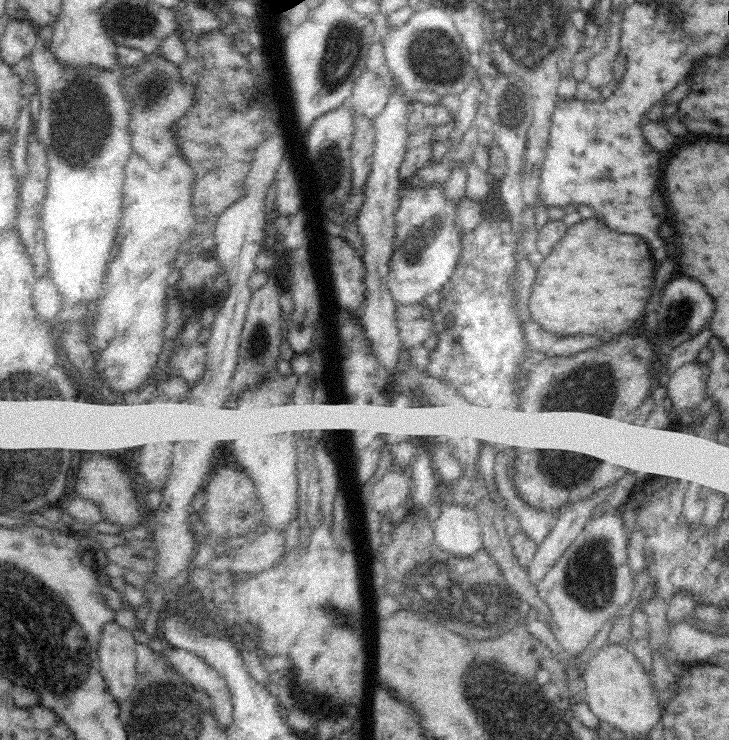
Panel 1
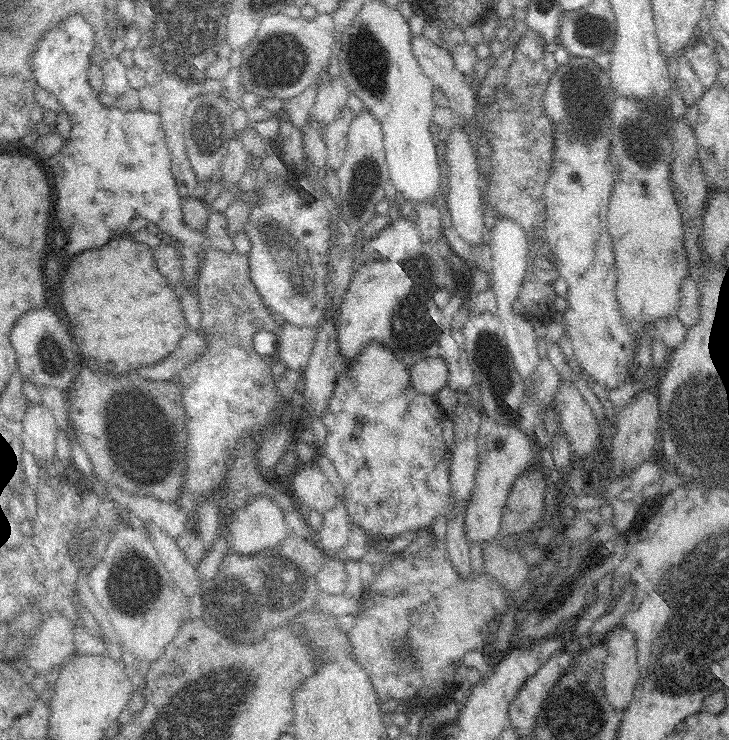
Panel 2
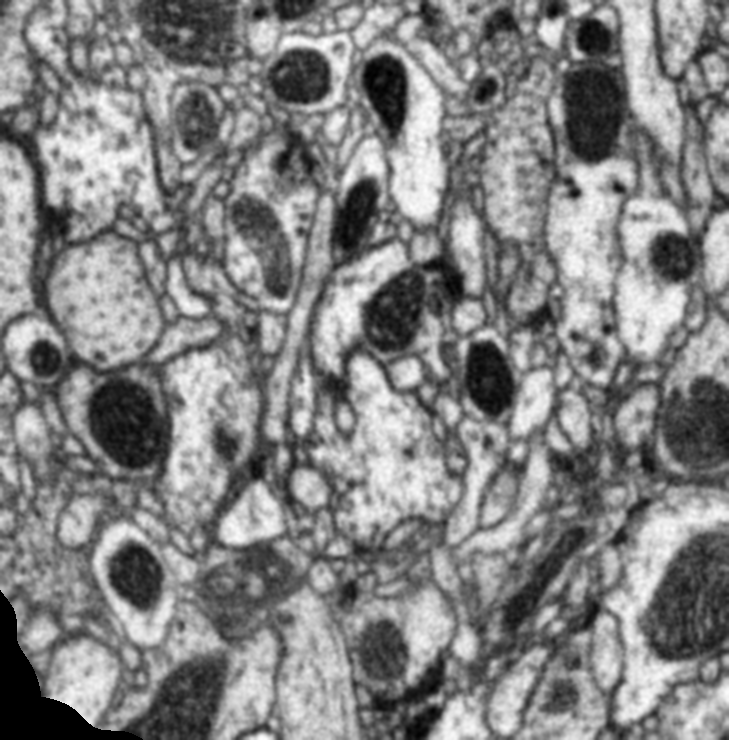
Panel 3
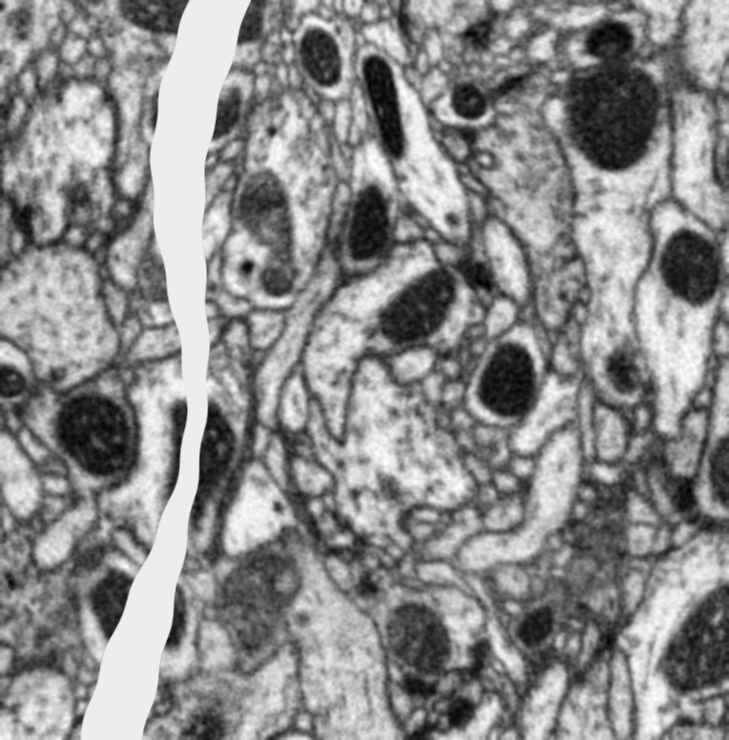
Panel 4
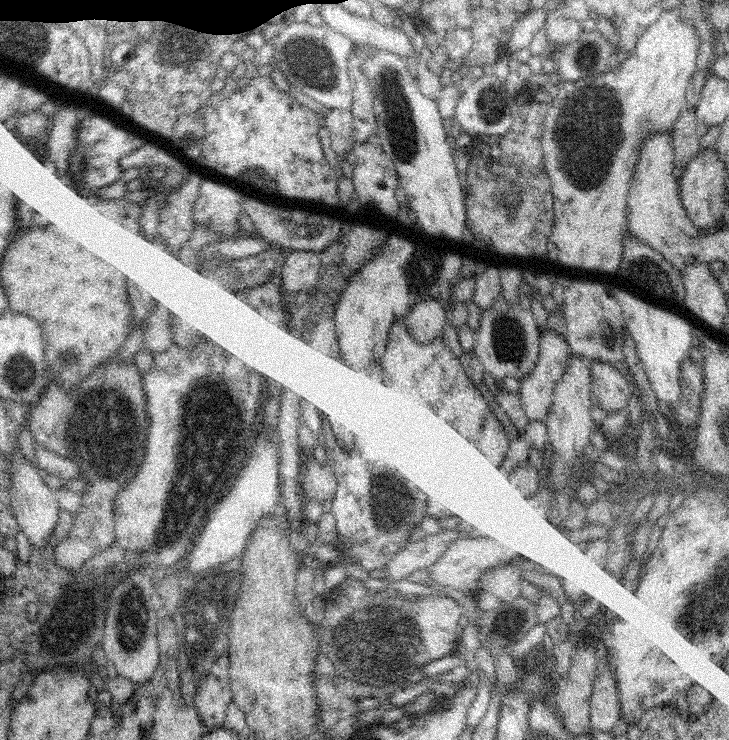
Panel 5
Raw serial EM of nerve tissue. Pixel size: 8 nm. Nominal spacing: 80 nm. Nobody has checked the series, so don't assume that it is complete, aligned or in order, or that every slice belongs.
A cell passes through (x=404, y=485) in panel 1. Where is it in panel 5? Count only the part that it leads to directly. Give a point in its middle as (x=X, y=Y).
(x=318, y=481)

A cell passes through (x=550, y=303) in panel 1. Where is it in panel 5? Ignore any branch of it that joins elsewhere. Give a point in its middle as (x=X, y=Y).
(x=65, y=271)

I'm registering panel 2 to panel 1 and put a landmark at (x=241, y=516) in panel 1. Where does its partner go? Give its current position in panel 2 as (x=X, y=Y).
(x=520, y=516)

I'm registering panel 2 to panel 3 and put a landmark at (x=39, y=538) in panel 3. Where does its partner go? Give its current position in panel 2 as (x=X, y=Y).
(x=47, y=561)

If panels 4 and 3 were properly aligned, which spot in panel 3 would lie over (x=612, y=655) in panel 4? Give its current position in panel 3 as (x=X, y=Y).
(x=597, y=625)

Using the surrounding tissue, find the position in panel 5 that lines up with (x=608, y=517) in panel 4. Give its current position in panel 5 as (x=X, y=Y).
(x=617, y=474)

